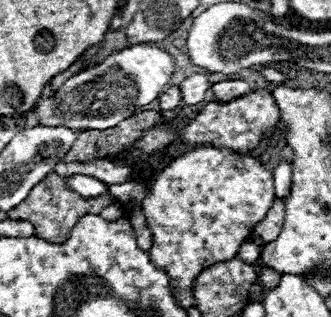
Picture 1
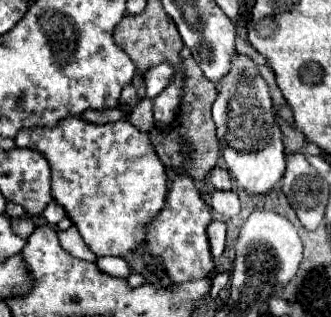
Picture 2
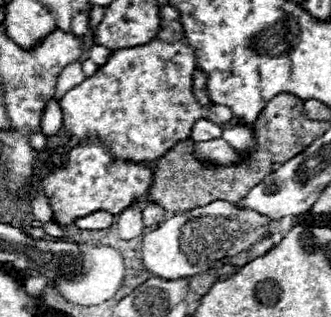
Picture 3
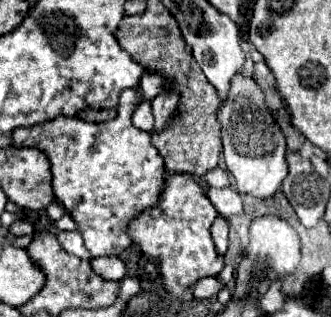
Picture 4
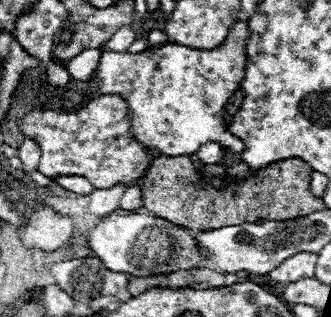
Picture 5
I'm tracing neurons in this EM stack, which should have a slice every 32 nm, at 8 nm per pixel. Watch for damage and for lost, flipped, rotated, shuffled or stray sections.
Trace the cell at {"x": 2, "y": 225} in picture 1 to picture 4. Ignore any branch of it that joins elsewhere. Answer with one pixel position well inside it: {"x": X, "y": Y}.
{"x": 136, "y": 5}

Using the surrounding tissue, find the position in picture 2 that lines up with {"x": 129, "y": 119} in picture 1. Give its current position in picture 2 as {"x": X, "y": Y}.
{"x": 213, "y": 134}

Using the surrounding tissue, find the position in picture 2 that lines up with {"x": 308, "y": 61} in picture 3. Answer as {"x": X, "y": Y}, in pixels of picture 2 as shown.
{"x": 86, "y": 5}

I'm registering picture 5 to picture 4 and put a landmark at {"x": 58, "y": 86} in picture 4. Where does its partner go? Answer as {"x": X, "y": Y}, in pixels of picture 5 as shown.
{"x": 272, "y": 84}

